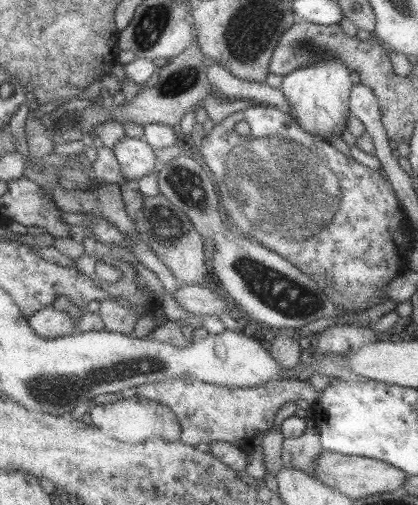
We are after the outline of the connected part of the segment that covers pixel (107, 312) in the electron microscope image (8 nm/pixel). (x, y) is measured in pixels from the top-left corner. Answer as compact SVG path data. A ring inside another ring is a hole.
M102 300L98 315L107 332L116 332L125 336L133 336L133 328L137 317L133 310L118 300Z

